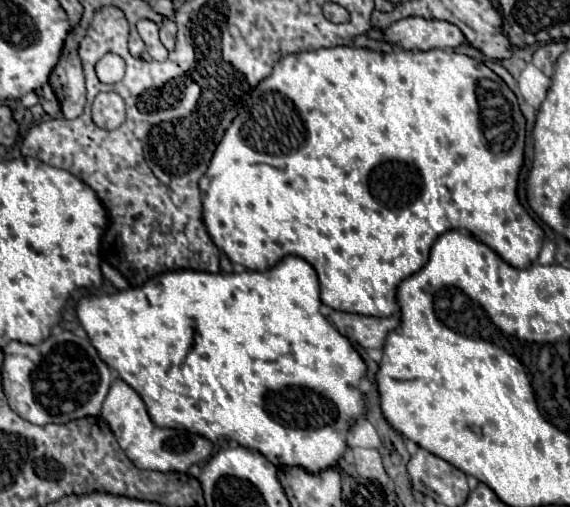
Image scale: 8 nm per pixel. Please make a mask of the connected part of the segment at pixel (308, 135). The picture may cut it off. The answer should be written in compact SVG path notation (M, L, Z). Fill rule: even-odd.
M331 47L317 51L293 53L277 61L273 73L257 85L253 105L245 107L225 131L217 145L207 173L201 177L203 221L213 243L227 253L233 263L245 265L251 271L267 271L287 255L303 257L311 263L321 281L321 301L337 311L389 317L399 315L397 285L417 273L429 259L433 241L449 229L467 229L473 235L495 249L509 265L527 267L535 263L543 247L545 233L541 225L527 213L517 197L519 171L523 167L525 149L525 117L517 105L515 93L505 81L495 75L485 63L479 63L463 53L431 49L431 51L399 51L399 53L375 53L355 47Z

